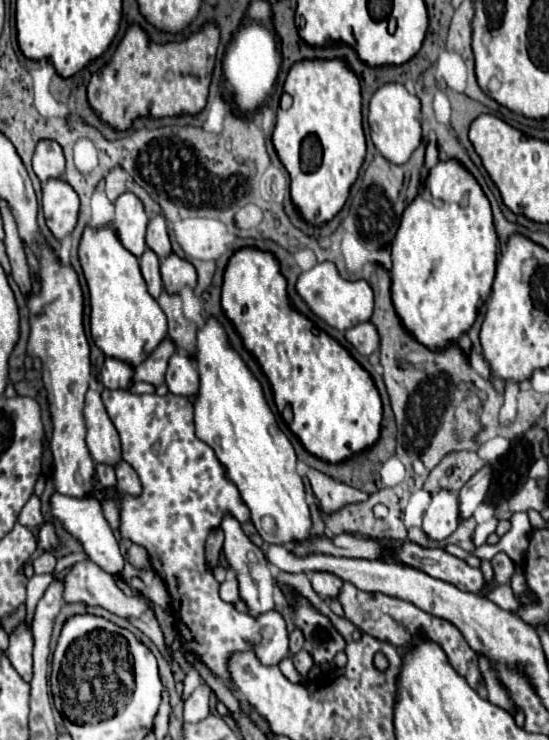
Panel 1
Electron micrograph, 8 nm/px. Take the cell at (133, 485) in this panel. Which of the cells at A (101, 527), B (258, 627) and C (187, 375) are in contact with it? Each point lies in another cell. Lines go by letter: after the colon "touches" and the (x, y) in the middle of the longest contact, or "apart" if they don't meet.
A: apart
B: touches (139, 481)
C: apart

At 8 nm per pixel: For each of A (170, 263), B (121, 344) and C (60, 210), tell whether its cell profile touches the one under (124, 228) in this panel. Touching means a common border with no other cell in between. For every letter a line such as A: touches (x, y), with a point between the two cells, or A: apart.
A: apart
B: touches (122, 245)
C: apart

